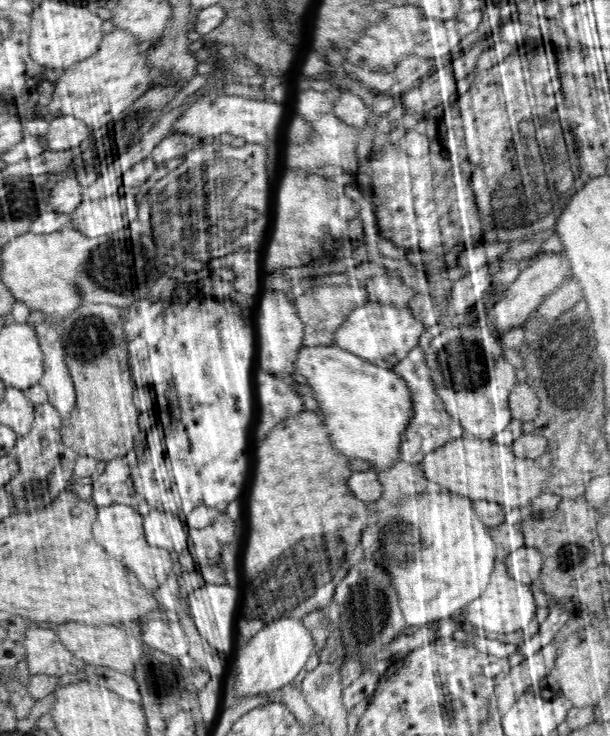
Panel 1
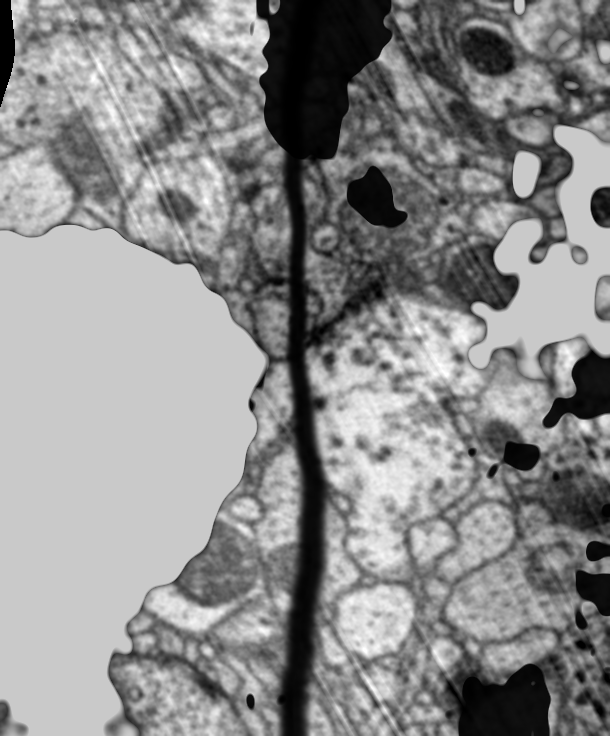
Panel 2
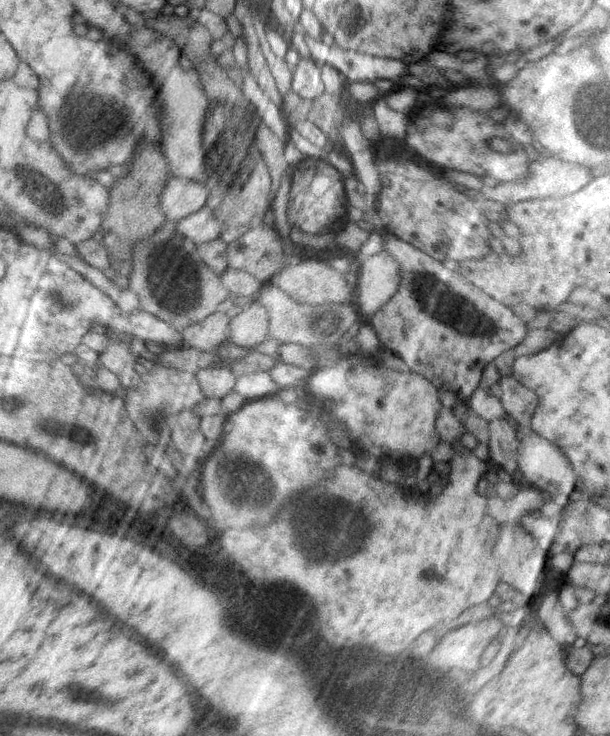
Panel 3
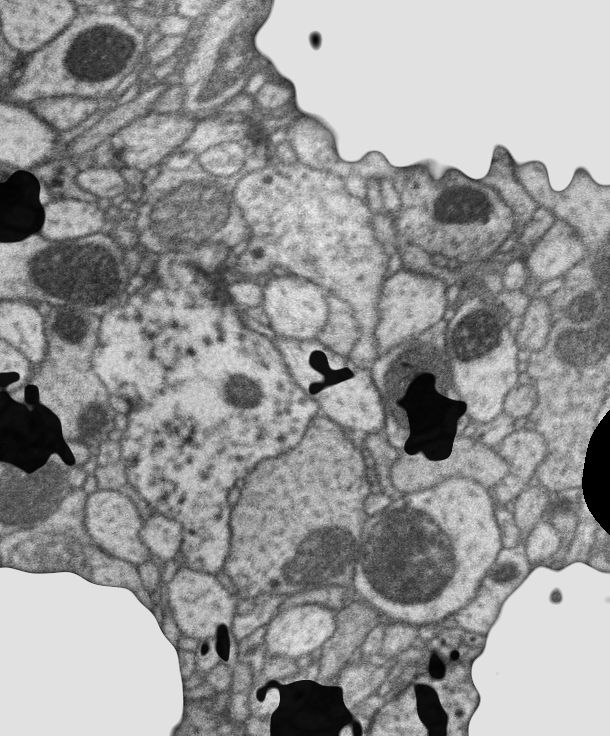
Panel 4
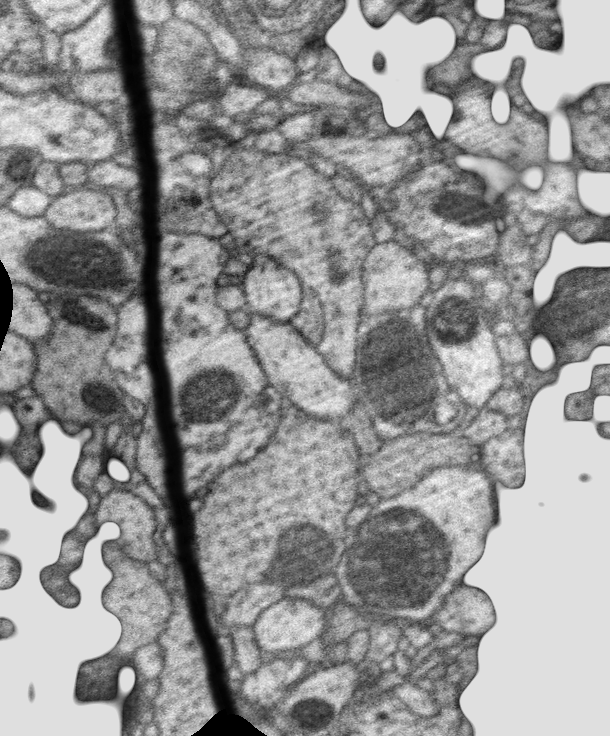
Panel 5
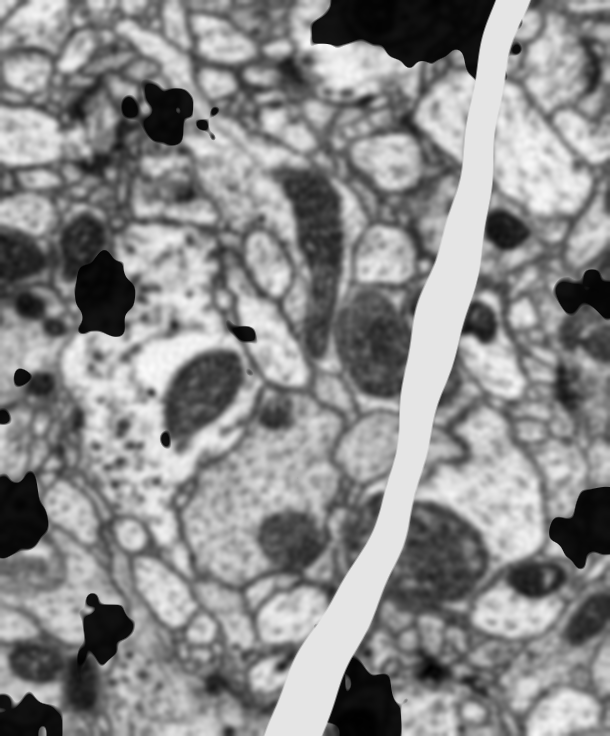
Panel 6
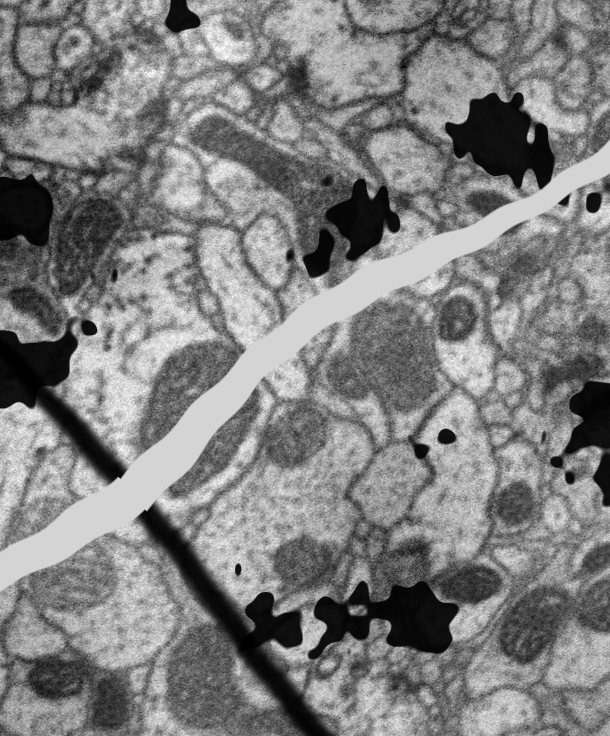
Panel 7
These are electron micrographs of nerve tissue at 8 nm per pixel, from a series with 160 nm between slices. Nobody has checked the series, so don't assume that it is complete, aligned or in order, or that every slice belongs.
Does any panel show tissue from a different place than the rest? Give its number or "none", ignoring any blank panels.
3

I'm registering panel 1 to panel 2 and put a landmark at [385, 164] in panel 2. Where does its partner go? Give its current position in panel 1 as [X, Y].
[210, 159]

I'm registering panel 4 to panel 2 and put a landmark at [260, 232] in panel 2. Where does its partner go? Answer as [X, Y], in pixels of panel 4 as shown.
[369, 232]

